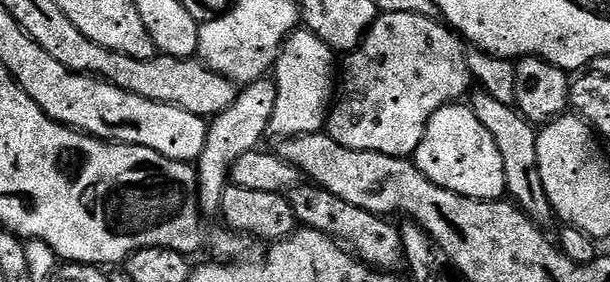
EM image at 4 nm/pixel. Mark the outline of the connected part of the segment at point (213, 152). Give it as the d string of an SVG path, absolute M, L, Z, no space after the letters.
M272 78L257 79L253 83L244 84L238 90L235 101L227 109L223 109L223 113L212 116L203 153L195 160L197 200L202 215L212 217L220 212L221 198L235 161L239 161L243 153L251 153L262 146L261 138L266 138L271 113L275 113L276 96L277 85Z

